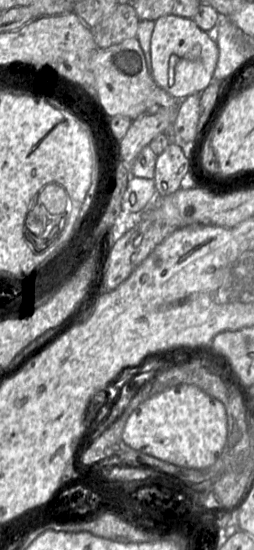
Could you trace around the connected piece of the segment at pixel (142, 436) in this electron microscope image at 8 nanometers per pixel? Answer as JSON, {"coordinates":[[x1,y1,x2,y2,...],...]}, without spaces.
{"coordinates":[[193,385,171,387,148,398,131,413,122,432,122,440,128,447,189,469,212,466,221,455,226,438,225,406]]}

